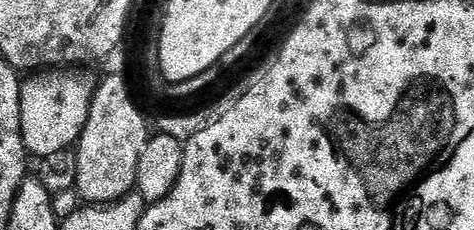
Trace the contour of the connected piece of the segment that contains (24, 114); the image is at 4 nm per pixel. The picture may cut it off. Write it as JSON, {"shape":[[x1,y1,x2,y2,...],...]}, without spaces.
{"shape":[[57,67,43,69,30,74,23,82,20,93,20,129,26,152,37,159,44,159,61,150,72,148,89,119,93,97,96,91,96,78,92,78,85,69,75,67]]}

